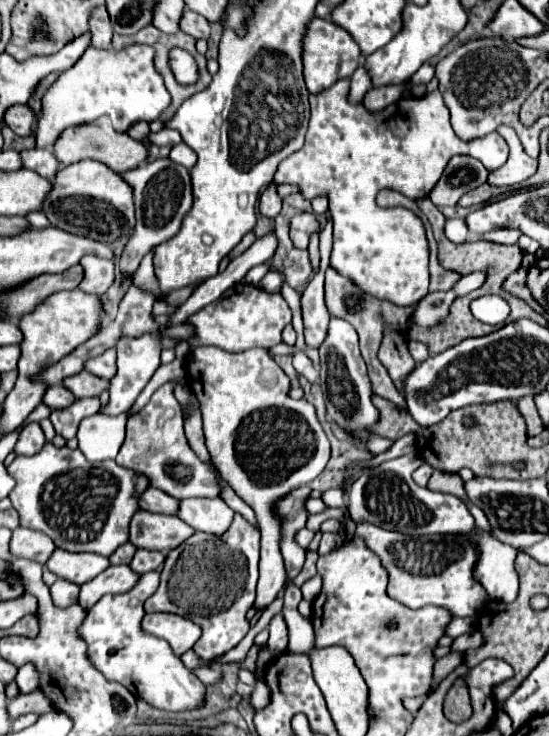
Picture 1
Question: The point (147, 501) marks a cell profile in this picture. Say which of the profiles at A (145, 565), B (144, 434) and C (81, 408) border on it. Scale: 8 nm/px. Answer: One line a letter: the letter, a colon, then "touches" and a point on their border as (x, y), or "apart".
A: apart
B: touches (165, 492)
C: apart

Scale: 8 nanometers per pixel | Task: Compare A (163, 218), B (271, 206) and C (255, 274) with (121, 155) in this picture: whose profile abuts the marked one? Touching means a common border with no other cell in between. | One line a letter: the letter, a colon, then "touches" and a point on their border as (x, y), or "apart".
A: touches (134, 168)
B: apart
C: apart

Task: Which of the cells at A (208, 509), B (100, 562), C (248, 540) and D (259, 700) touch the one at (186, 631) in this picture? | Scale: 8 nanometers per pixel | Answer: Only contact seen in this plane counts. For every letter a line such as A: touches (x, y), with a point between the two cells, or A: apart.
A: apart
B: apart
C: touches (184, 617)
D: apart

